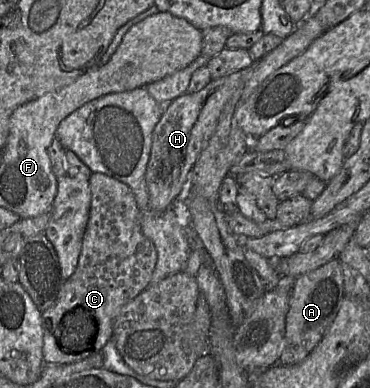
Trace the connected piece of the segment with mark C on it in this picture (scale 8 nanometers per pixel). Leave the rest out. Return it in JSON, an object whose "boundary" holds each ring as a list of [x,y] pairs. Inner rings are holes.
{"boundary":[[[65,150],[65,159],[69,176],[85,175],[89,178],[91,205],[76,270],[64,282],[55,304],[42,312],[43,358],[50,364],[72,363],[103,350],[111,340],[114,318],[124,305],[148,287],[157,261],[153,243],[141,230],[140,210],[130,187],[106,174],[92,173],[71,150]]]}

